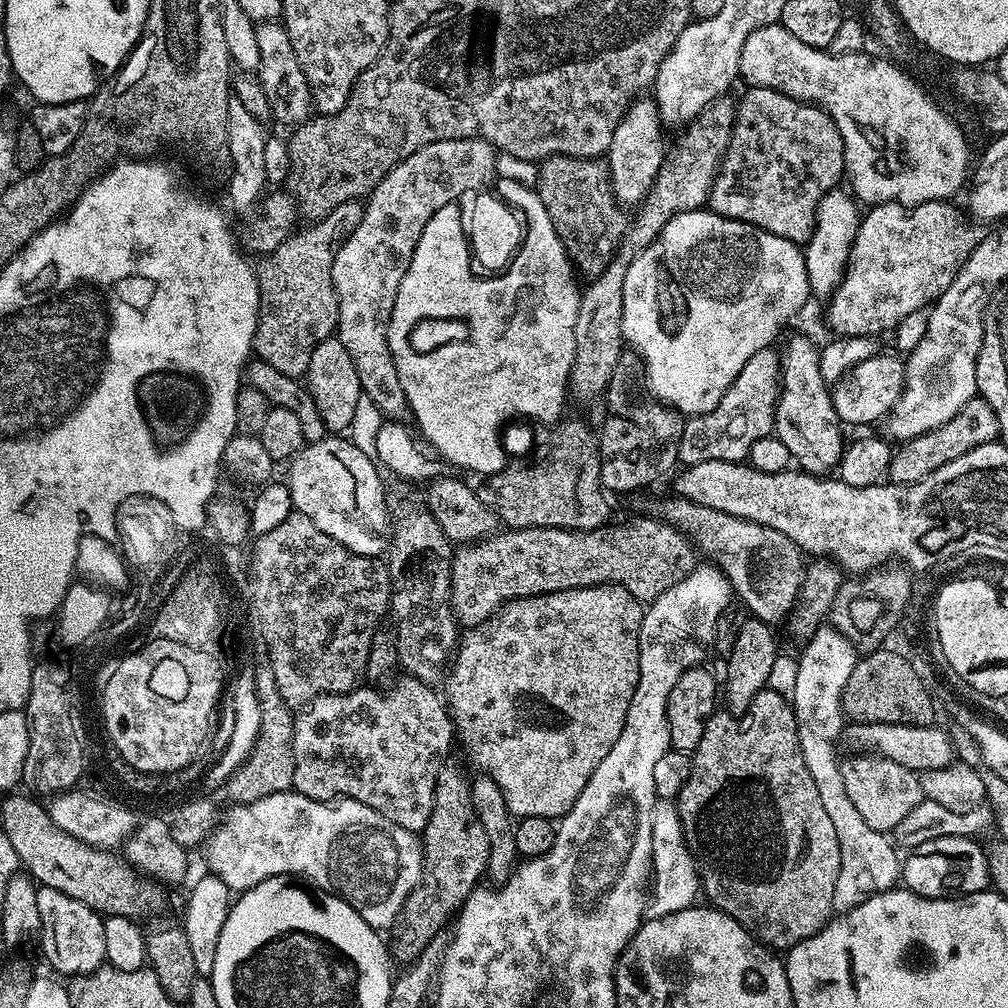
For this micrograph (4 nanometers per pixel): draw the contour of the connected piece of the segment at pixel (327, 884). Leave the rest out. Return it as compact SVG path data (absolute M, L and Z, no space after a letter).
M289 790L282 794L270 794L270 798L258 798L258 802L232 804L229 809L212 829L202 853L208 859L207 871L224 882L233 893L249 892L263 880L275 876L303 878L319 891L345 900L371 928L388 930L420 880L424 854L417 833L394 824L378 810L357 800L337 798L325 802Z

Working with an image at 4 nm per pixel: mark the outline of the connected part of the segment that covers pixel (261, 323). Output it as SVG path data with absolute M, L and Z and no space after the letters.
M359 200L334 206L326 218L309 223L305 232L293 231L282 246L267 253L256 268L260 291L260 314L256 318L255 355L270 362L287 376L303 377L310 366L310 354L336 332L338 302L332 285L332 265L344 239L362 222L364 204Z

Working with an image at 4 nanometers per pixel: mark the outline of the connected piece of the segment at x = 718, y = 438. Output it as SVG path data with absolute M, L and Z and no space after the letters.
M763 348L747 360L746 366L739 372L738 378L730 386L730 390L722 396L722 400L712 411L704 415L689 417L685 421L683 436L680 438L678 459L684 466L706 461L743 461L750 448L758 440L771 435L775 427L776 404L782 387L782 364L779 353L771 348Z

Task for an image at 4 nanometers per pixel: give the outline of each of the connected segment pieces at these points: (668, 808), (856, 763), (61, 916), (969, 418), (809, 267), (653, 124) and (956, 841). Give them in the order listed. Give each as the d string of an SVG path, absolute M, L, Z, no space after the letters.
M668 798L657 799L654 806L652 870L654 873L654 895L650 900L652 916L665 916L683 908L693 907L697 903L696 892L698 896L702 888L698 865L694 853L690 851L688 843L684 840L684 831L680 825L680 815L675 803Z
M856 754L851 758L853 760L845 759L840 766L846 782L846 795L869 826L885 834L891 833L898 822L902 822L902 818L924 799L920 776L906 770L906 766L898 766L898 762L890 762L890 758L871 754Z
M37 887L38 918L40 926L38 937L44 947L44 956L56 973L64 978L85 976L105 963L106 930L104 916L90 906L78 902L78 898L70 898L70 894L62 894L62 890Z
M977 394L972 397L950 422L930 430L913 440L905 440L893 451L892 461L888 467L887 479L894 484L913 484L946 466L946 462L954 462L954 458L962 458L970 450L983 444L991 444L999 437L1000 427L996 411L986 402L984 397Z
M833 190L824 193L822 202L816 211L816 229L803 249L804 265L808 275L808 286L813 297L831 297L844 279L848 259L852 255L852 244L856 241L856 232L860 229L861 209L857 201L847 191Z
M633 101L624 115L618 129L614 130L611 146L606 154L606 162L609 166L609 177L612 181L612 189L617 201L623 205L639 205L647 196L649 189L657 178L658 170L664 164L666 155L666 143L664 144L663 120L660 119L660 111L655 101Z
M951 836L950 838L934 838L934 842L922 842L922 846L911 849L903 857L902 860L902 884L908 891L918 894L919 896L925 896L931 900L947 900L949 898L955 898L957 896L969 896L975 892L985 891L989 887L990 881L988 879L988 857L983 847L979 848L977 841L971 836Z

